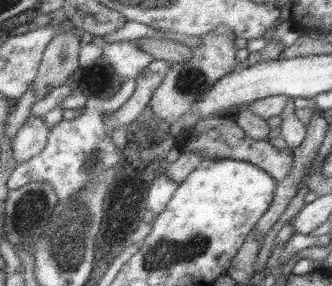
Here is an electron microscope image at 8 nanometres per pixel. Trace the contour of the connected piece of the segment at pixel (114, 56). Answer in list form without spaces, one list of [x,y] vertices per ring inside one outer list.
[[[115,41],[102,48],[101,62],[108,64],[118,76],[129,79],[139,76],[155,58],[133,41]]]

